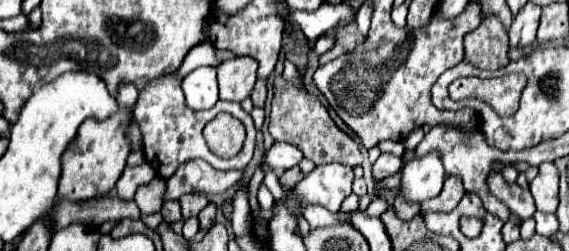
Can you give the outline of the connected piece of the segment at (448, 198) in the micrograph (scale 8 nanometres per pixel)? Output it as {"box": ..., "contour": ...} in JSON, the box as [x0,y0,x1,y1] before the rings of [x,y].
{"box":[420,175,466,215],"contour":[[[450,175],[444,181],[444,187],[442,187],[442,191],[440,191],[438,197],[420,203],[420,215],[430,213],[430,211],[452,211],[458,205],[458,201],[462,199],[464,193],[466,191],[462,187],[462,181],[456,175]]]}

